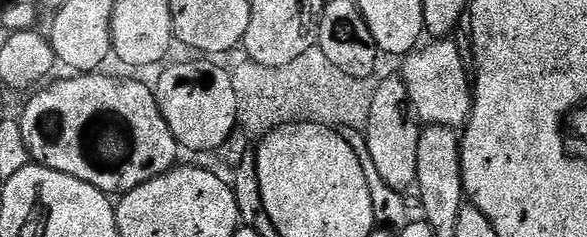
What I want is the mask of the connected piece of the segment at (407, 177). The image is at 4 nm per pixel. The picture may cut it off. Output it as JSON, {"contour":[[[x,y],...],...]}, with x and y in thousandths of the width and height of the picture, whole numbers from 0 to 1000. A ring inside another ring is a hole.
{"contour":[[[683,325],[658,329],[637,363],[634,439],[620,536],[627,658],[634,658],[647,759],[661,776],[664,797],[683,810],[704,789],[710,759],[710,599],[716,532],[710,511],[698,515],[692,363]],[[692,464],[693,481],[692,485]]]}

